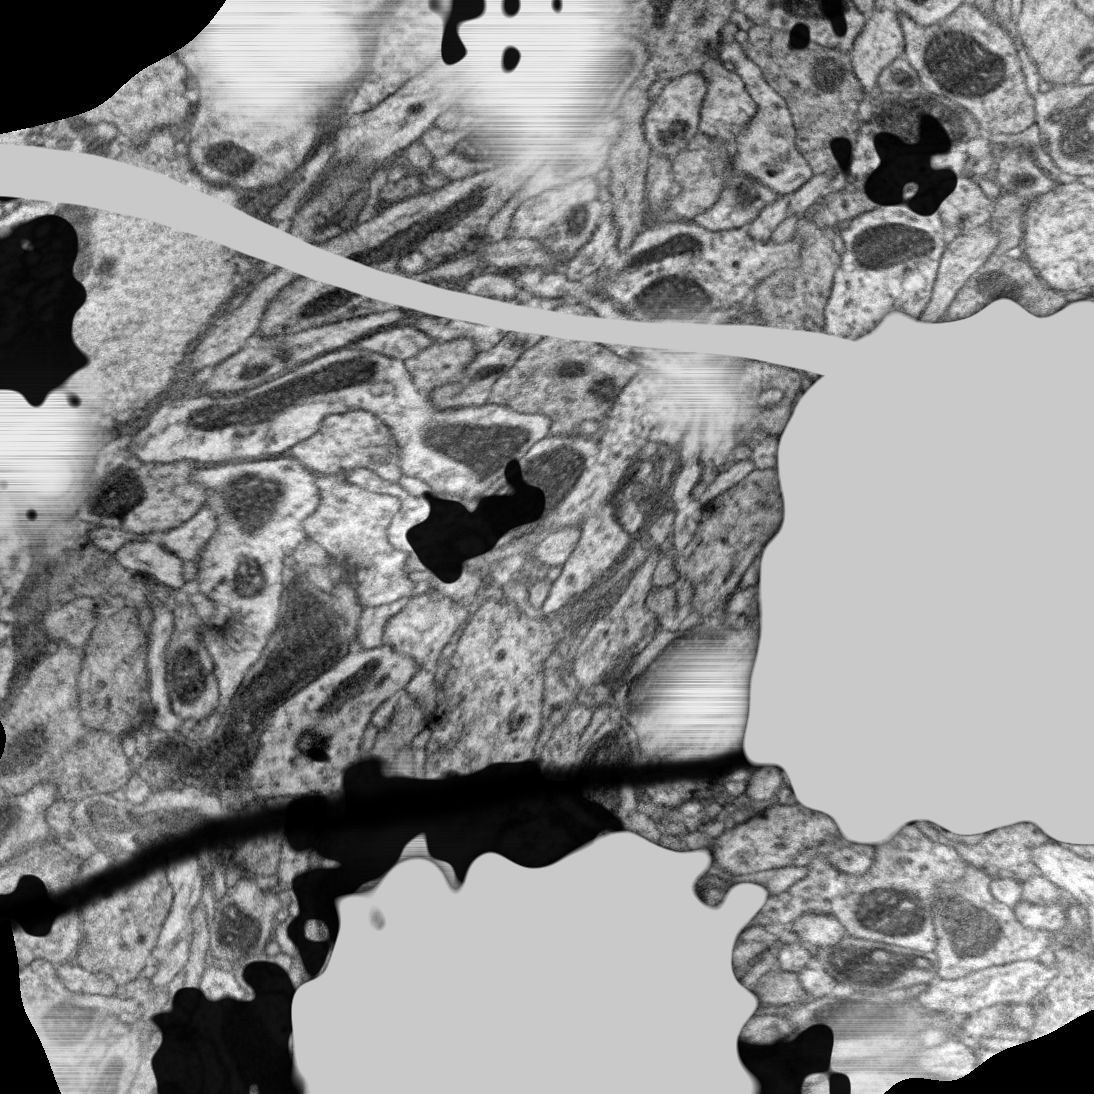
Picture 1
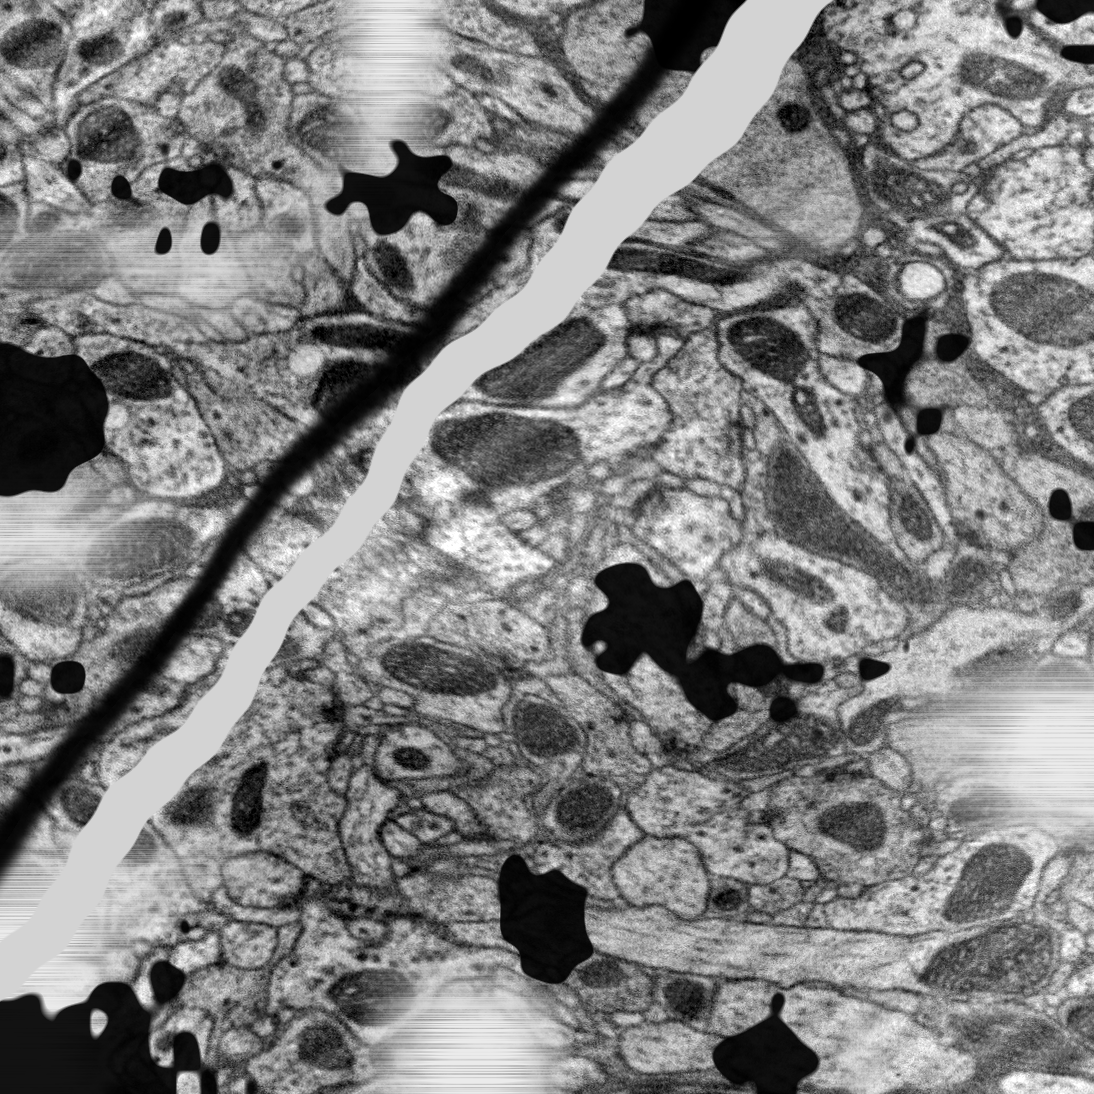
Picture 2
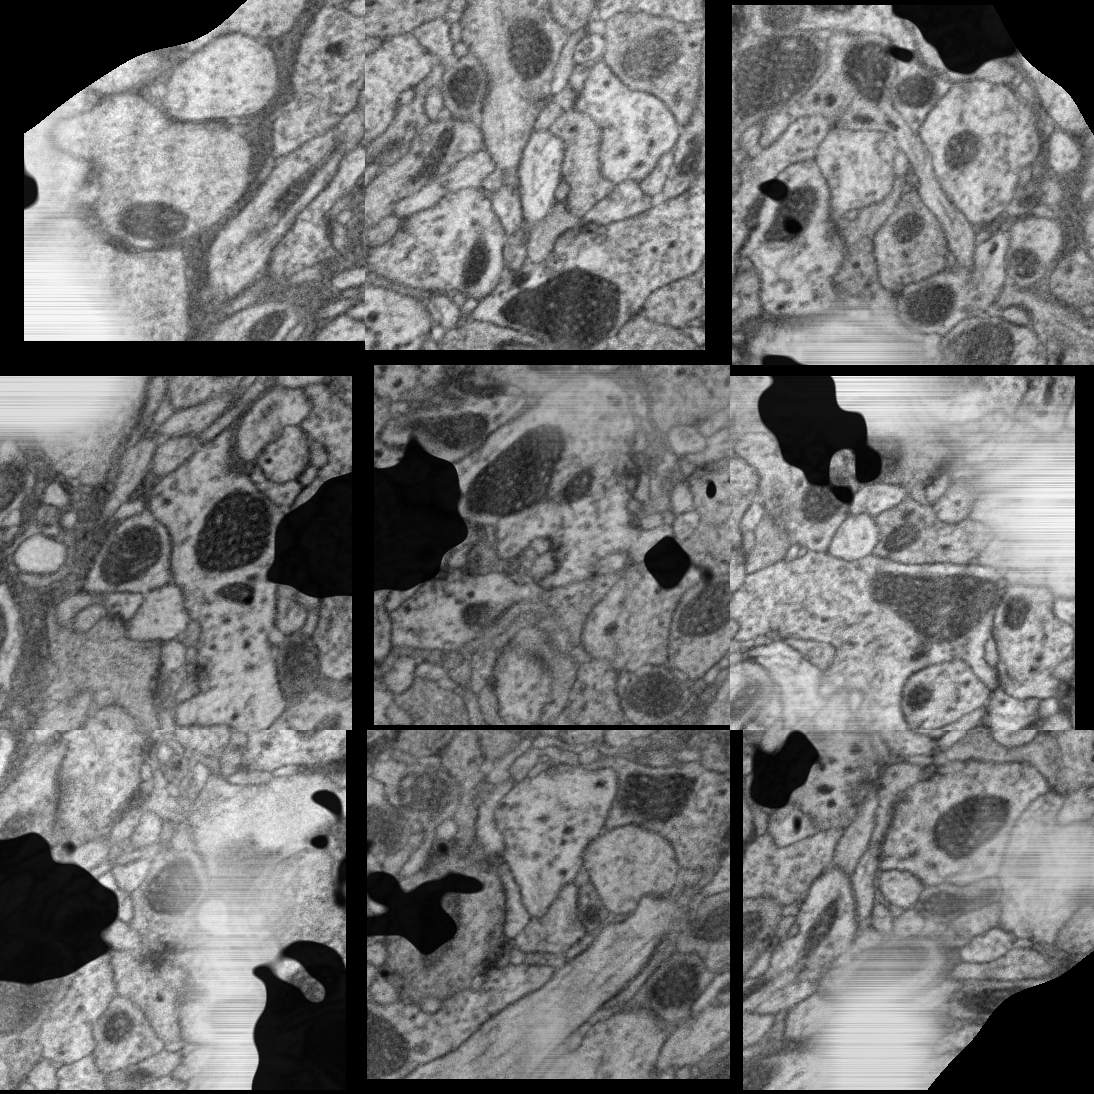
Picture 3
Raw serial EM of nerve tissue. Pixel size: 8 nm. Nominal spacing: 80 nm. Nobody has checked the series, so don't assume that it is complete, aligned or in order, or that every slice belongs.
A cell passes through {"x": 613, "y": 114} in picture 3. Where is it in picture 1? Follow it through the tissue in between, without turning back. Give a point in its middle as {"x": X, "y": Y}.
{"x": 770, "y": 155}

